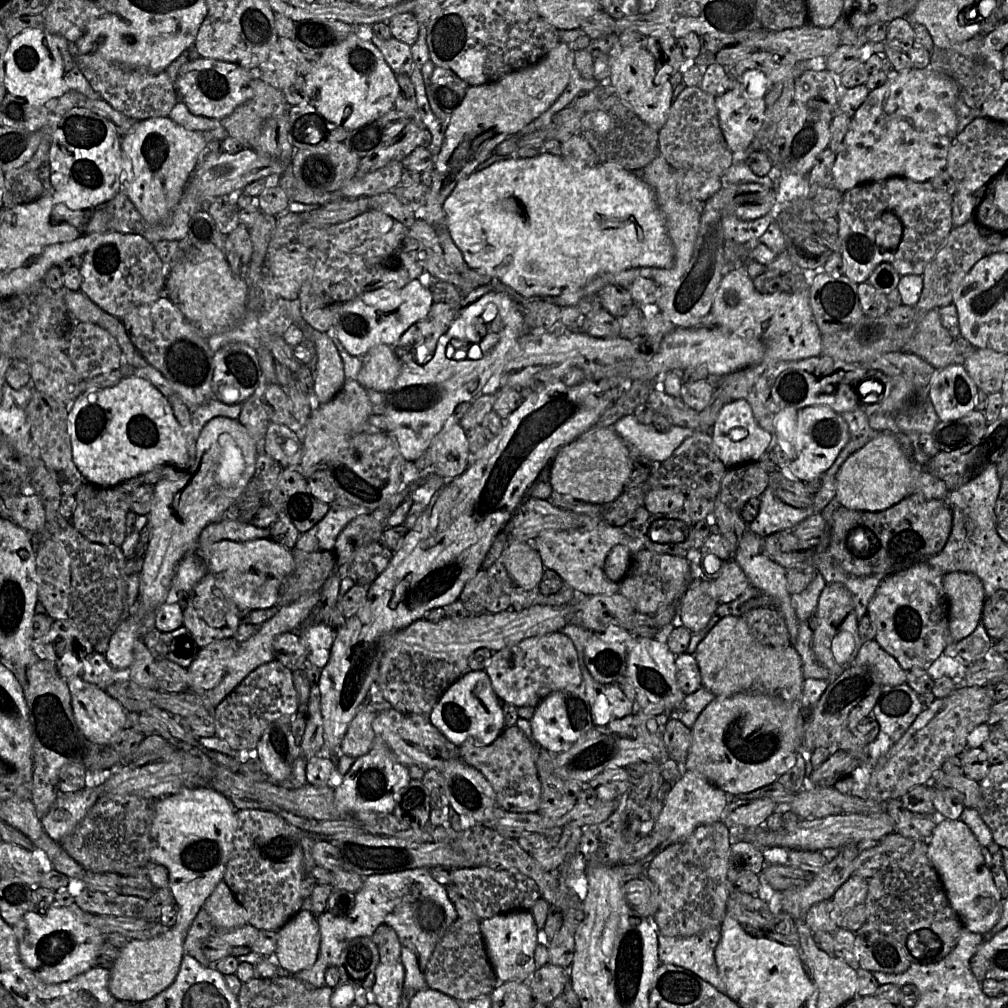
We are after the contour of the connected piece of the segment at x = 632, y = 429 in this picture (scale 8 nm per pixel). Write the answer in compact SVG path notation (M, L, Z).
M633 413L623 416L612 427L624 439L628 446L637 448L643 455L657 462L667 460L694 430L673 425L667 432L659 432L652 424L645 425L640 423Z

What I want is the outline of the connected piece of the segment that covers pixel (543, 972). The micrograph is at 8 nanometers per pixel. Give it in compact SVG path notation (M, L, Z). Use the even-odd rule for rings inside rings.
M547 964L537 967L526 983L530 987L533 1000L549 1005L562 995L568 981L568 968Z

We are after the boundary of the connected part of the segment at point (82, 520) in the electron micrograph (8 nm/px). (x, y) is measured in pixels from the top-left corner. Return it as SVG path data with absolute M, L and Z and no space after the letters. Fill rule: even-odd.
M85 482L75 494L75 509L70 519L73 527L87 540L119 547L124 541L125 519L131 511L131 493L122 487L105 488Z

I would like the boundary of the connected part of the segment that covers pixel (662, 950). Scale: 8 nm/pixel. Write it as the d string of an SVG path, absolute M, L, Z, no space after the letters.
M721 926L706 929L689 937L669 937L658 934L660 963L686 968L726 994L715 961L715 948L721 939Z

